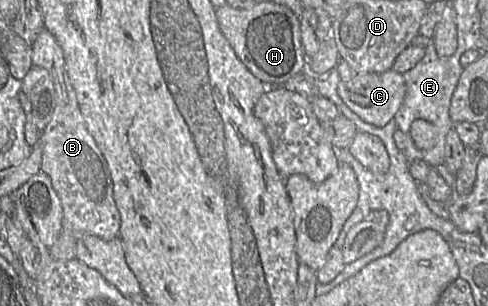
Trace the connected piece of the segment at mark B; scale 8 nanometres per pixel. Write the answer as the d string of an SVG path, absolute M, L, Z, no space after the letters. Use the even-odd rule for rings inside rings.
M43 28L32 47L33 66L42 67L49 72L56 94L52 118L38 141L38 144L43 145L41 172L49 176L63 212L61 234L49 249L53 259L72 260L76 259L76 240L82 234L92 234L105 240L118 238L120 214L113 197L113 181L108 164L81 114L61 46Z

